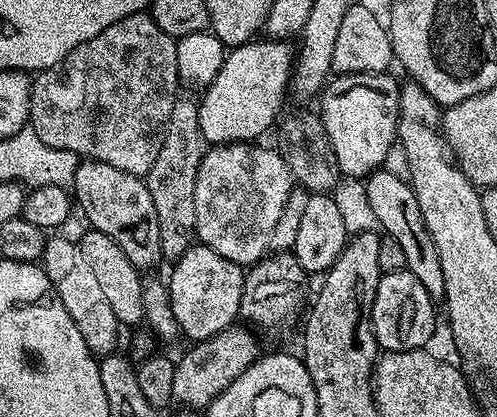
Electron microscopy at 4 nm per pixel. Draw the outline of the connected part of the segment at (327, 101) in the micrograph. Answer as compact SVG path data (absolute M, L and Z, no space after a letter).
M386 72L351 76L338 74L322 89L320 115L336 154L338 171L343 177L365 178L385 165L382 163L390 147L395 147L398 134L399 91L399 81L394 81Z

